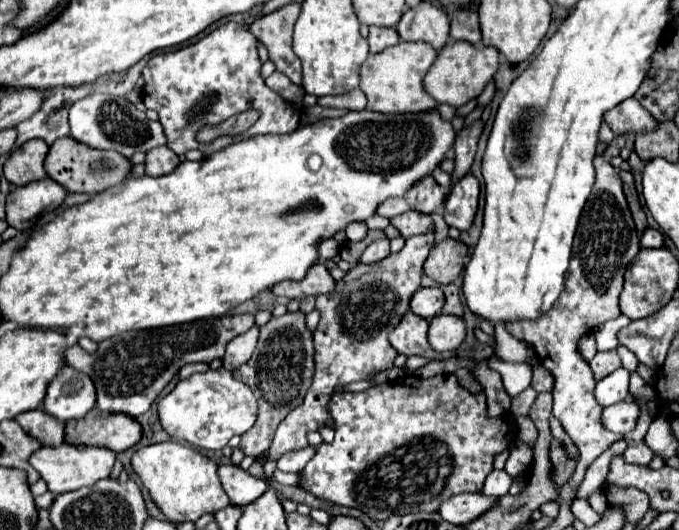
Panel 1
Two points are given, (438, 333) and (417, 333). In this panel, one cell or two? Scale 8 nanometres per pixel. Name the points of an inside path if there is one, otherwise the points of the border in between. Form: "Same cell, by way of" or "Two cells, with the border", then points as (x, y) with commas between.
Two cells, with the border (429, 321), (428, 340), (431, 344), (431, 347), (435, 351), (455, 352)

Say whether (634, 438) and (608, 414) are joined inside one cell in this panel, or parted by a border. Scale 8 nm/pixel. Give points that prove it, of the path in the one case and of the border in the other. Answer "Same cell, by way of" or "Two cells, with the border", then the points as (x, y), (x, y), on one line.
Two cells, with the border (622, 436), (635, 429), (637, 419), (640, 413), (639, 406), (636, 403), (630, 402), (629, 400)

